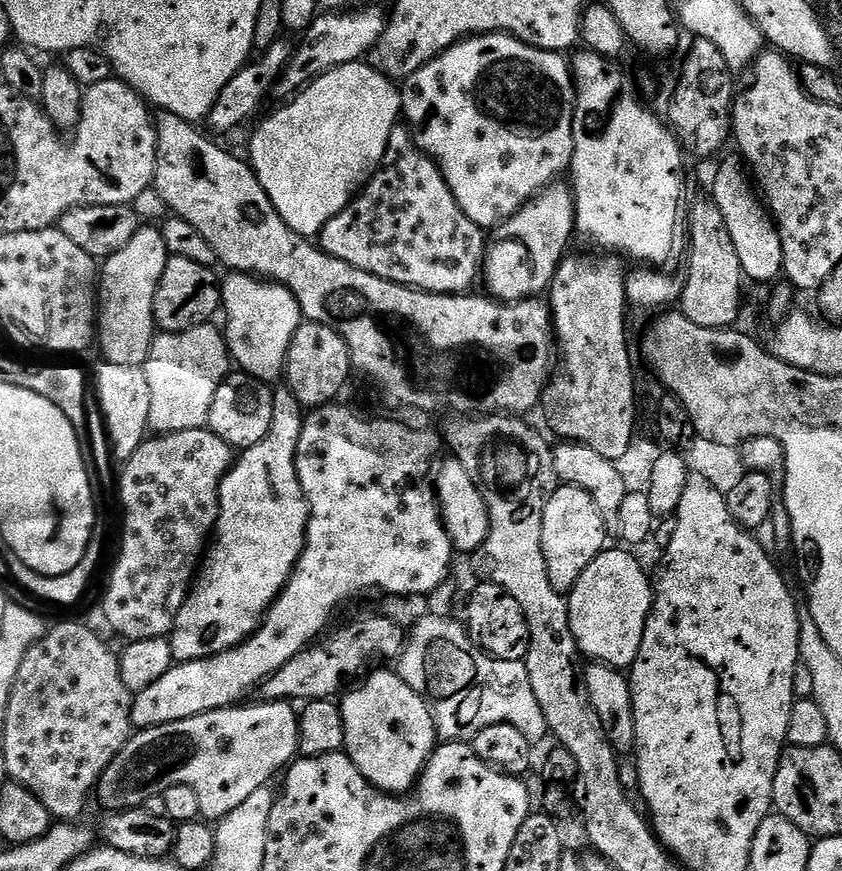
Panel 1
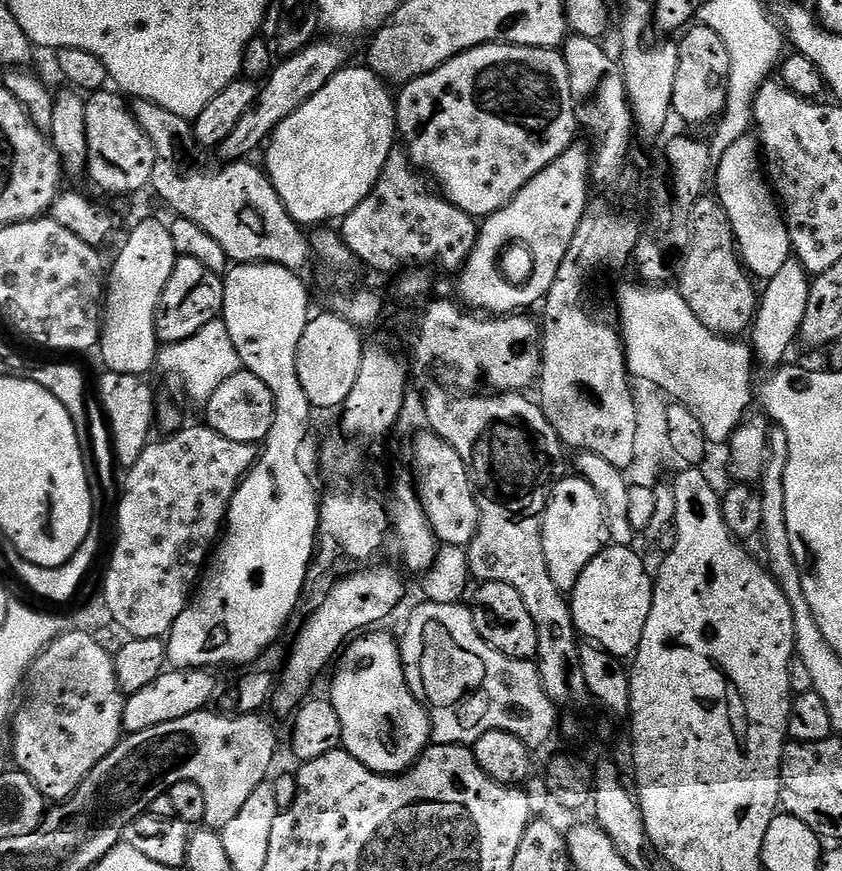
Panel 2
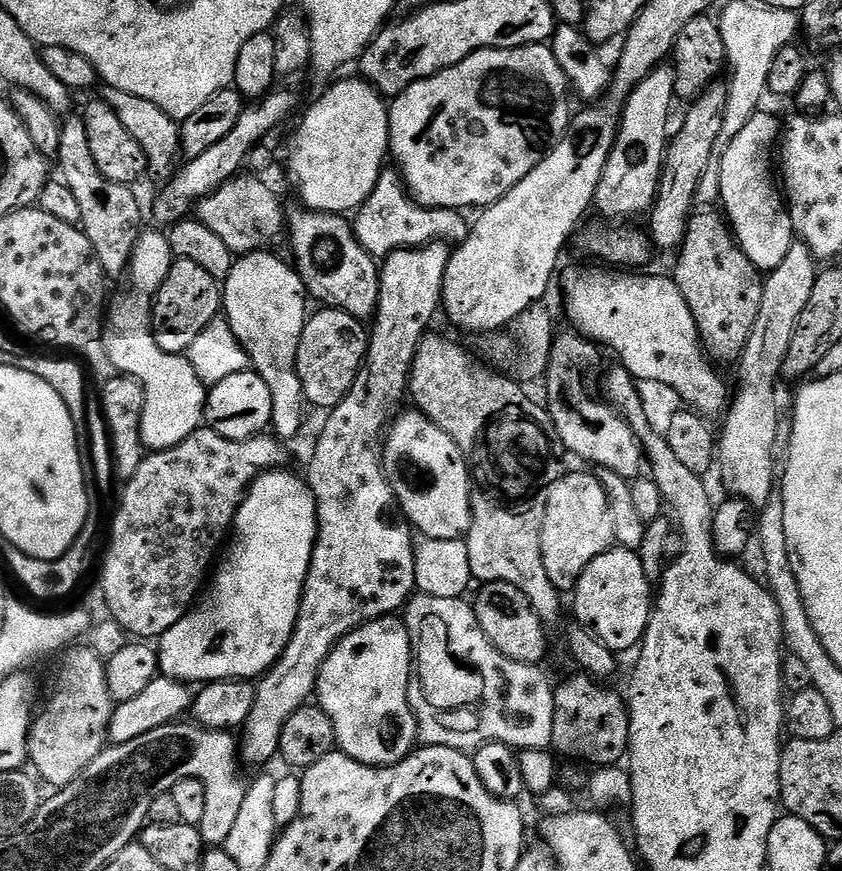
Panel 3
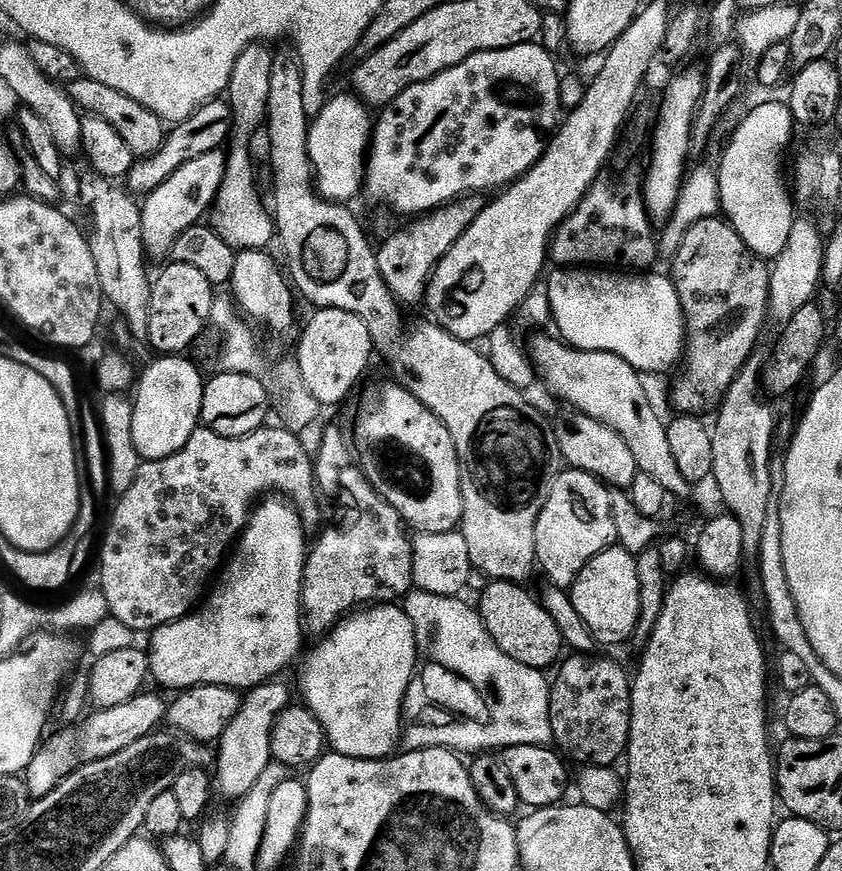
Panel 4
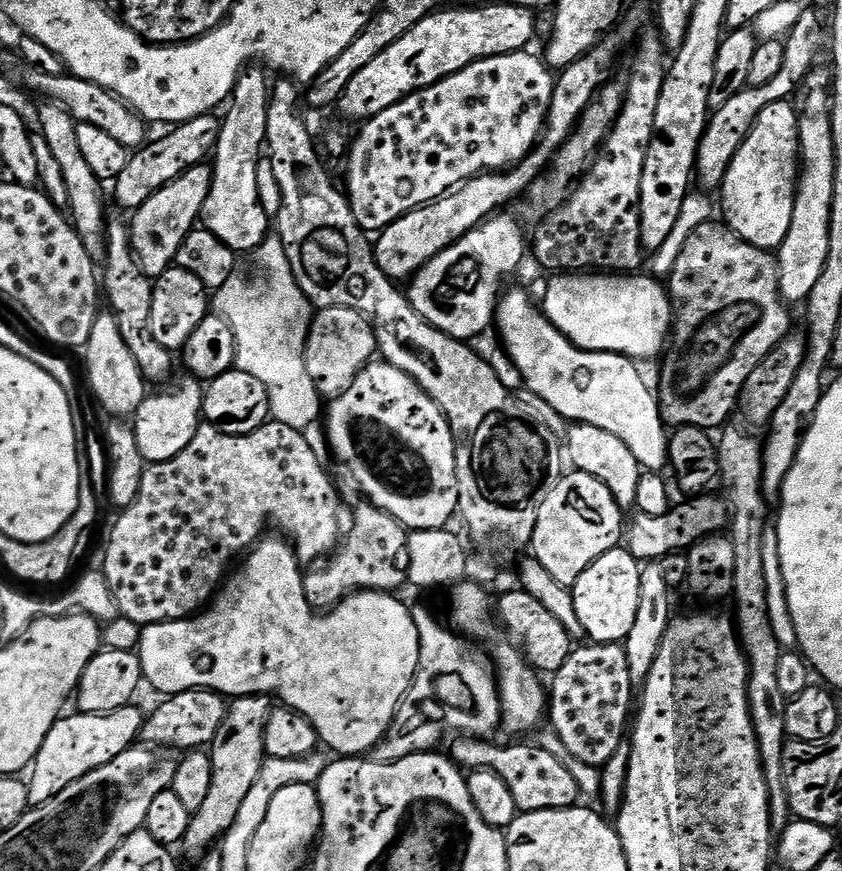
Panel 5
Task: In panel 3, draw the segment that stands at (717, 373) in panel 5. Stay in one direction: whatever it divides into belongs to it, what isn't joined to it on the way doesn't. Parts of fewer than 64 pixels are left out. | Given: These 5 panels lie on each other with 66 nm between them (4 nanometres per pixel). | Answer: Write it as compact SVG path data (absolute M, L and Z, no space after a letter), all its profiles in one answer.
M700 210L693 215L676 258L676 273L674 273L676 289L682 294L694 318L705 353L716 362L739 361L741 354L744 353L746 342L750 338L750 330L754 330L754 322L758 322L758 306L762 302L764 289L760 269L752 265L750 258L746 258L746 254L736 242L736 237L732 235L732 229L726 223L725 217L716 210Z

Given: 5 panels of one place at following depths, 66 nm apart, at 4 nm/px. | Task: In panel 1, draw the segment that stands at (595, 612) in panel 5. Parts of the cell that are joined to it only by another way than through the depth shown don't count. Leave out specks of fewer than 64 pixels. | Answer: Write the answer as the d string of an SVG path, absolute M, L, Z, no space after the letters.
M609 547L607 550L600 552L598 558L594 558L594 562L590 562L590 566L586 566L586 570L582 570L582 578L578 578L578 582L574 586L572 592L567 593L566 599L568 601L568 613L570 614L570 630L574 630L574 642L580 648L581 657L587 658L589 661L595 662L597 664L608 664L611 668L618 668L621 670L631 669L632 664L638 658L638 650L642 646L642 634L646 630L646 622L648 621L648 616L652 613L652 597L654 595L654 584L644 573L644 568L631 556L628 551L623 547L612 548Z

